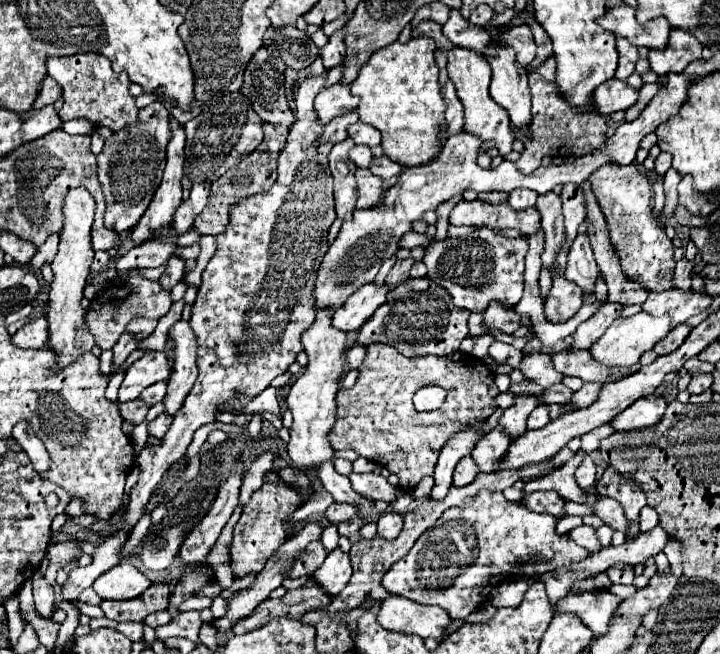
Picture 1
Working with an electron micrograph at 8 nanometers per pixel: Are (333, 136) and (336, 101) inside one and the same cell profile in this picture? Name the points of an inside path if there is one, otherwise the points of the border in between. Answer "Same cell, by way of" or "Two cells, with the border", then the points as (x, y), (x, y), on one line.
Two cells, with the border (324, 125), (329, 124), (334, 118), (337, 118), (342, 114), (357, 109)

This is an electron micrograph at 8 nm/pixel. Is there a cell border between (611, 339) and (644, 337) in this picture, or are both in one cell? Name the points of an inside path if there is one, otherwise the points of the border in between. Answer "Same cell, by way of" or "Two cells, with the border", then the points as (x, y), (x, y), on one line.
Same cell, by way of (624, 333)

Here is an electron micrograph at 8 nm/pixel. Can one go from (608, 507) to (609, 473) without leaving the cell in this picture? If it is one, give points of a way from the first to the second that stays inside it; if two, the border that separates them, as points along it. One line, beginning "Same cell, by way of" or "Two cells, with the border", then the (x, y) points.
Two cells, with the border (602, 497), (614, 498), (614, 500), (617, 500), (622, 505), (623, 513), (625, 514), (626, 520), (629, 522), (629, 529), (627, 529), (625, 533)

